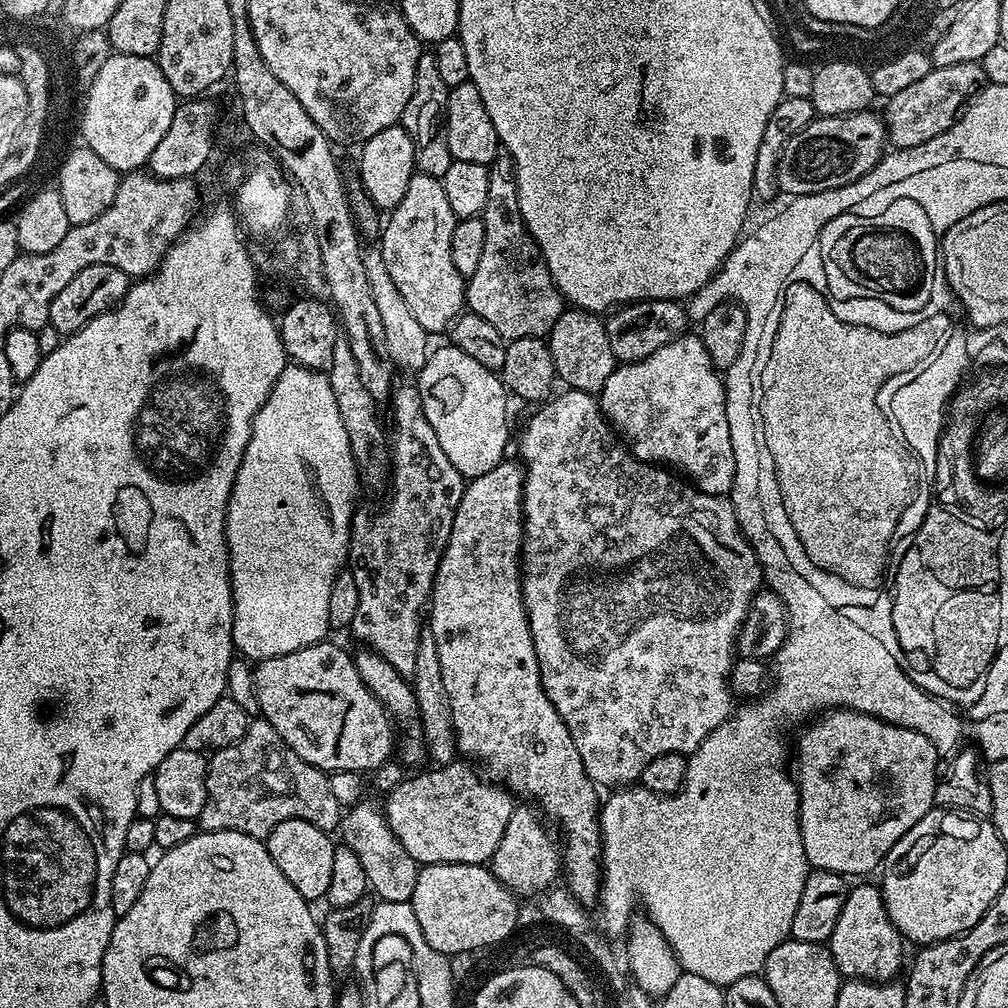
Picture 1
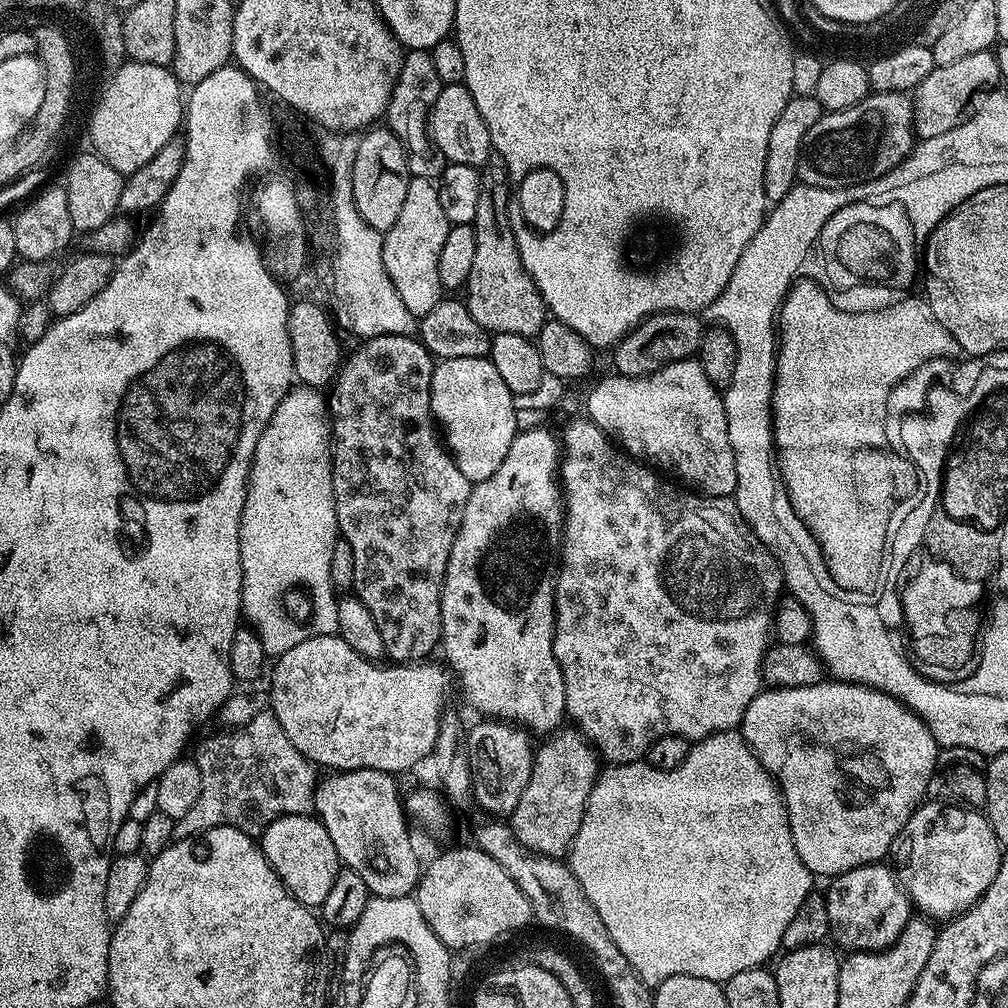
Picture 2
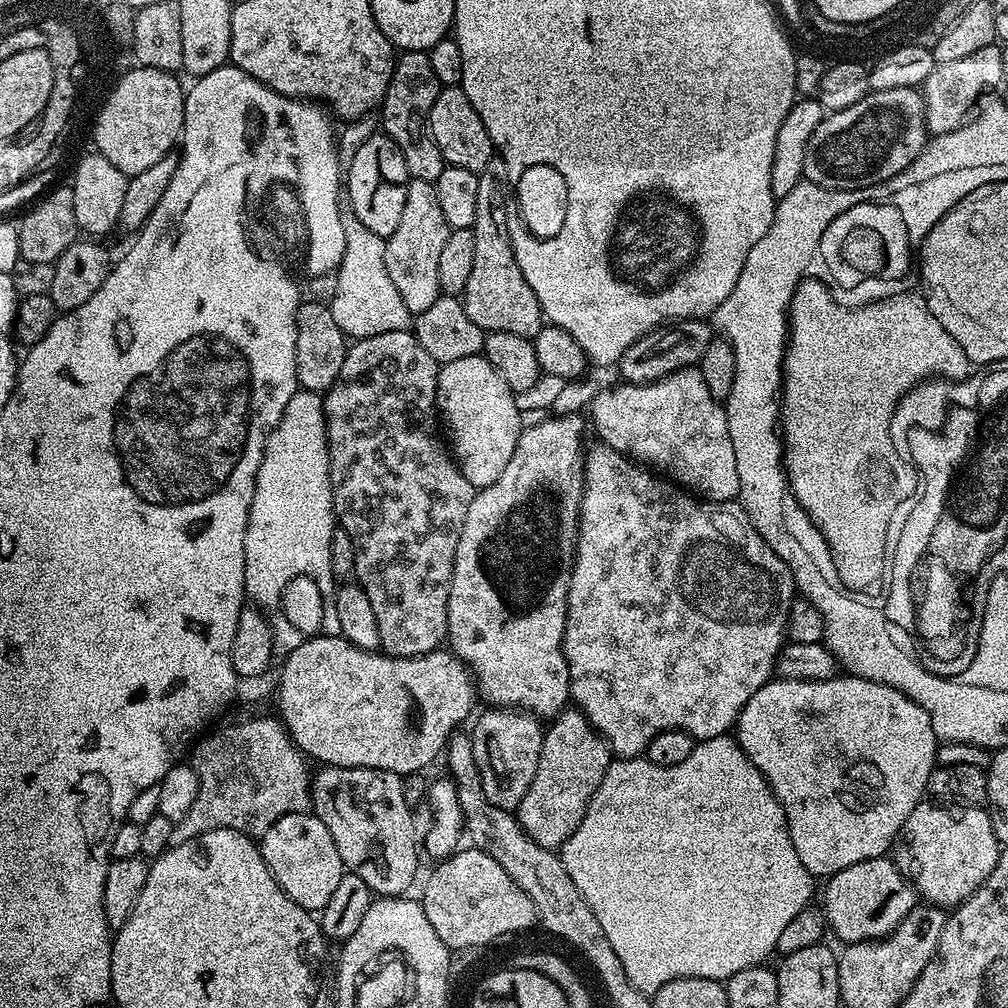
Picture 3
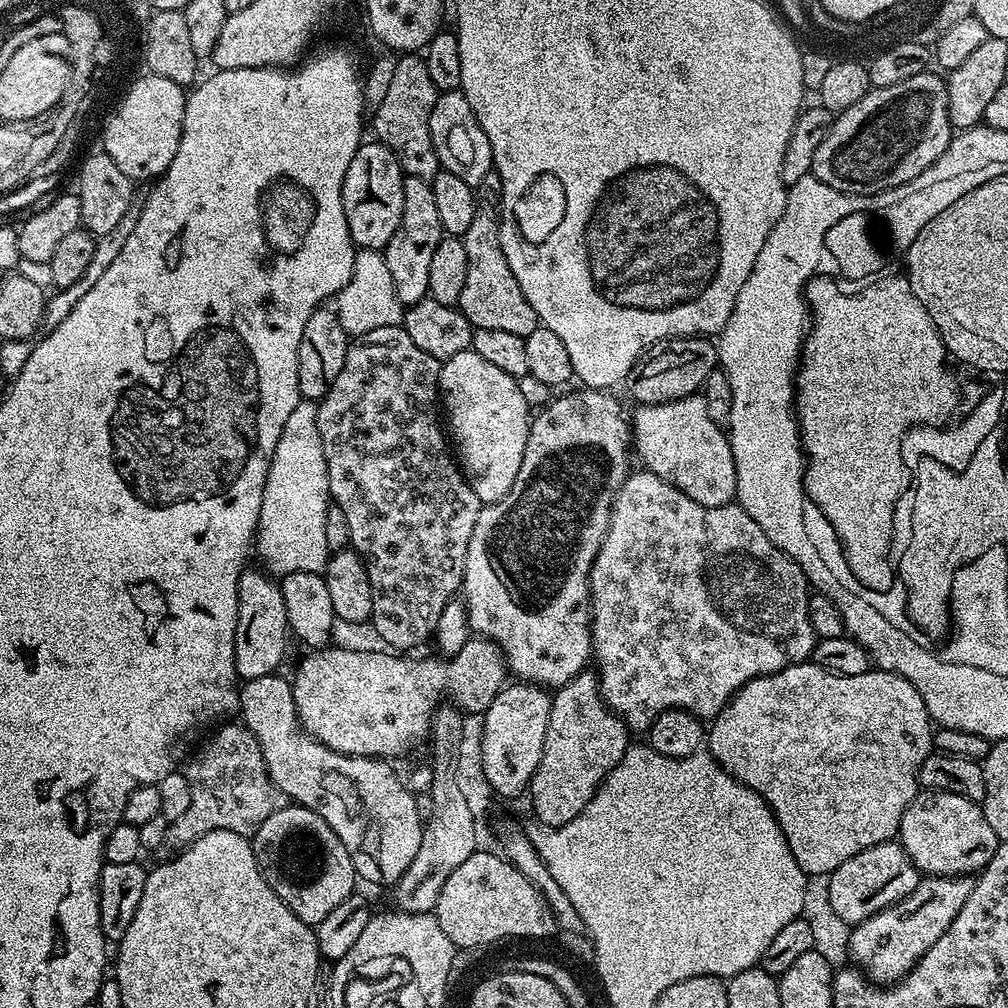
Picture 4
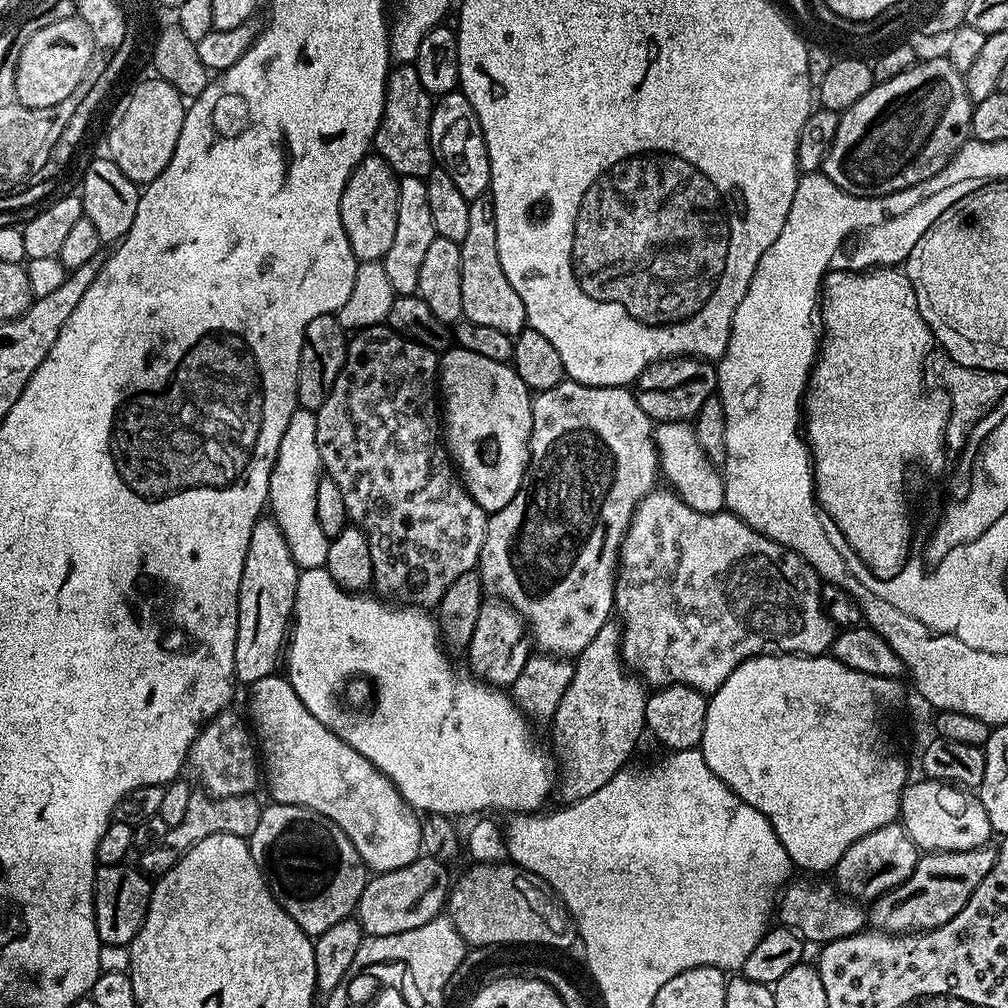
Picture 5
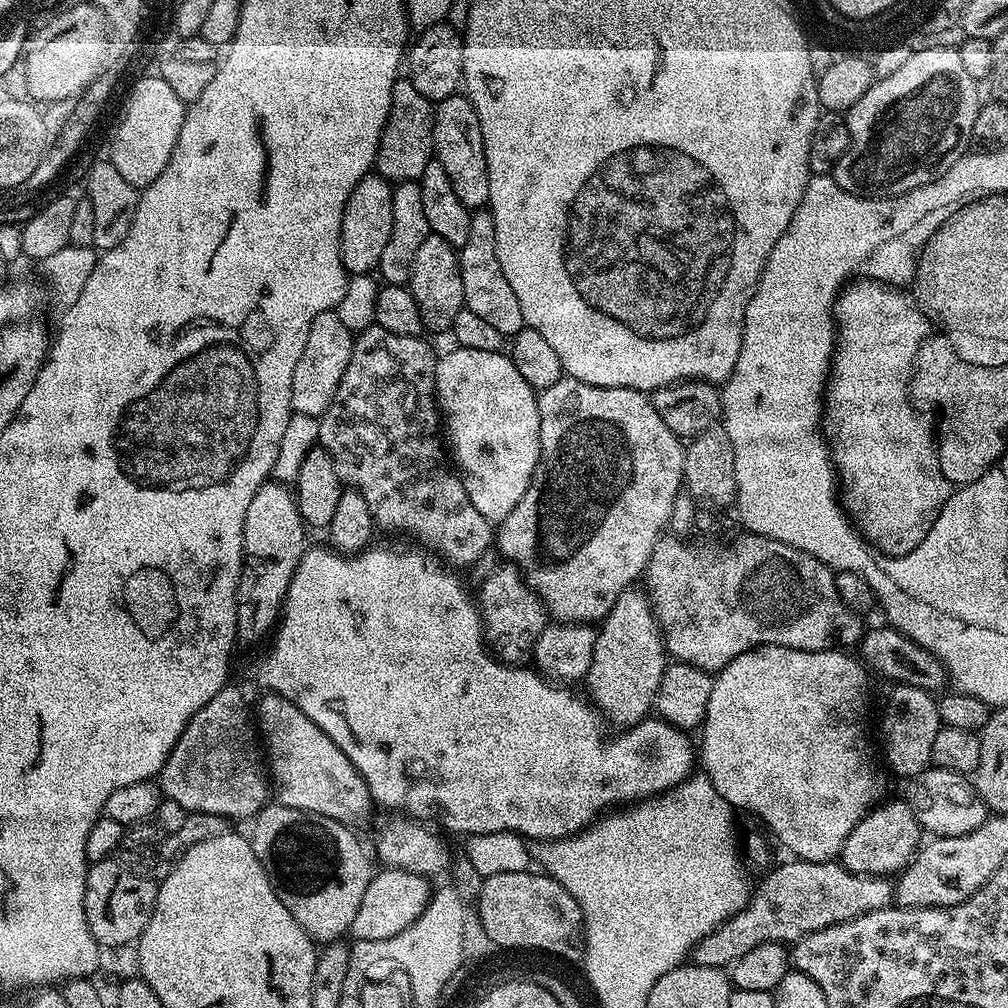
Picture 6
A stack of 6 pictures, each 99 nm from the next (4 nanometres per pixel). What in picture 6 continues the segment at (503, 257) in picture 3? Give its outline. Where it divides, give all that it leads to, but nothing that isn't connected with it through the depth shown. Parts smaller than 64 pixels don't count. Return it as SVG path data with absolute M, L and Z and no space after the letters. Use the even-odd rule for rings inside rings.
M476 210L472 212L470 234L466 238L466 246L458 250L460 269L462 270L462 290L464 306L474 310L486 323L494 326L502 338L511 338L519 334L526 325L522 306L510 282L506 282L506 274L502 274L502 262L498 262L498 242L494 230L494 218L491 211Z

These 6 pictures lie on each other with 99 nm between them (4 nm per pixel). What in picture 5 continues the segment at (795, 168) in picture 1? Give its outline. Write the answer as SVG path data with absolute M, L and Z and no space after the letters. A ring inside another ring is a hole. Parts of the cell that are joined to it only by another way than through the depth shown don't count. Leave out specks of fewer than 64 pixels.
M943 55L936 56L933 60L923 60L924 59L921 59L894 78L873 83L872 89L866 94L862 94L862 98L858 98L858 102L854 102L854 106L850 106L840 116L840 125L837 128L836 136L828 146L822 171L825 176L830 178L830 182L837 184L843 192L849 192L855 196L885 196L891 192L906 190L910 186L918 186L918 182L926 182L930 178L937 176L958 154L960 147L968 143L972 126L974 101L968 97L968 91L964 85L962 73L954 70L954 66L950 66L950 62Z

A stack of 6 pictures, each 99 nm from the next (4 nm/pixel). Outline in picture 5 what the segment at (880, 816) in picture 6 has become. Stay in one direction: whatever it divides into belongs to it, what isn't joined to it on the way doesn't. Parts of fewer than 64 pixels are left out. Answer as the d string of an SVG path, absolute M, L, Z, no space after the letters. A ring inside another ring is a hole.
M893 822L858 838L858 842L854 842L850 850L842 854L834 869L834 883L845 896L857 902L871 902L886 894L891 888L906 882L917 859L916 843L904 829L903 823Z

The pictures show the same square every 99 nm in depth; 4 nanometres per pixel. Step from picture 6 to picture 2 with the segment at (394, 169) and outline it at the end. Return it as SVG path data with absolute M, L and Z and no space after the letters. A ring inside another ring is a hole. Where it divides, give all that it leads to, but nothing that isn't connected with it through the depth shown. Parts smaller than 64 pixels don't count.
M413 48L405 51L404 61L400 67L400 73L394 84L392 97L388 103L386 113L386 126L395 134L400 141L404 143L404 149L408 155L408 175L409 177L417 176L427 180L439 181L440 175L444 173L446 163L443 154L436 148L432 137L428 135L428 115L434 106L434 98L438 98L442 85L438 78L438 73L434 71L434 58L431 51L427 48Z

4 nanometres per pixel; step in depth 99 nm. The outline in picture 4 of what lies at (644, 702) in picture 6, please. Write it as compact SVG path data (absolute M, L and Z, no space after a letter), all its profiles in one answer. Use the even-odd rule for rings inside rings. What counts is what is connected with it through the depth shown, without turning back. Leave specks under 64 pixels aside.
M592 670L580 672L570 682L551 693L550 722L546 722L546 742L542 746L542 758L538 762L538 770L534 770L530 793L532 792L532 808L536 811L535 819L546 828L561 828L566 822L574 822L578 814L594 798L600 783L622 762L622 754L630 747L630 729L622 716L616 715L600 695L600 681Z

